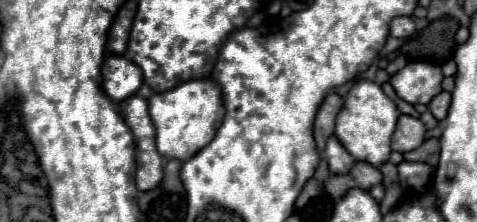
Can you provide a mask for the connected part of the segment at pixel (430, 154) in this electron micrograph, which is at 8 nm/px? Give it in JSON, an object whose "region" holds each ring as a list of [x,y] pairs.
{"region":[[[431,137],[421,147],[405,153],[403,157],[407,161],[423,161],[423,163],[427,163],[431,167],[437,167],[437,159],[439,159],[439,139],[437,137]]]}

